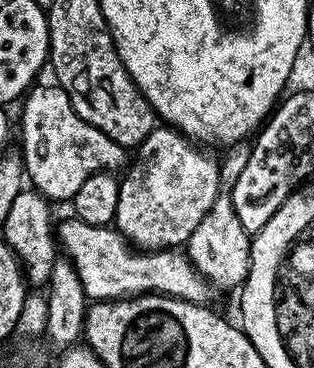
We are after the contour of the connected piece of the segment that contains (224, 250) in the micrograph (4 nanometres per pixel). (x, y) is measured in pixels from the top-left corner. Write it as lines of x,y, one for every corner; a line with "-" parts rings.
237,142
226,148
225,157
221,157
219,187
215,203
211,210
203,217
199,226
189,236
185,244
185,253
196,269
208,282
217,283
223,289
236,290
244,284
246,275
250,271
250,247
252,238
245,232
245,228
239,222
235,214
233,203
233,191
236,180
243,173
250,158
251,147
248,142

